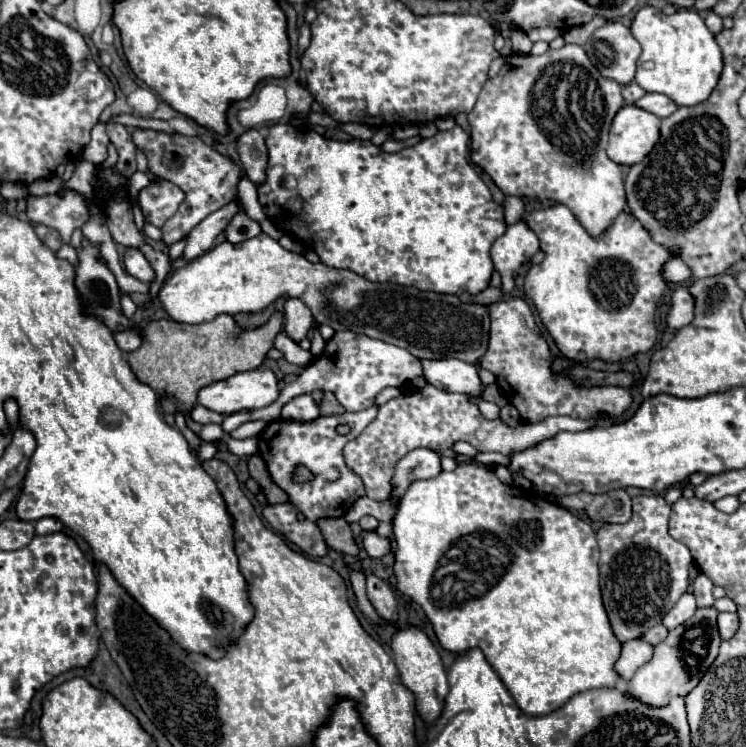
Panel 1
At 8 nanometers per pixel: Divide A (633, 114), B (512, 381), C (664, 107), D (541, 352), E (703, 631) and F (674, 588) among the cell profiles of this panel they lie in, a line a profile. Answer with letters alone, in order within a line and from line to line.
A
B D
C
E
F

